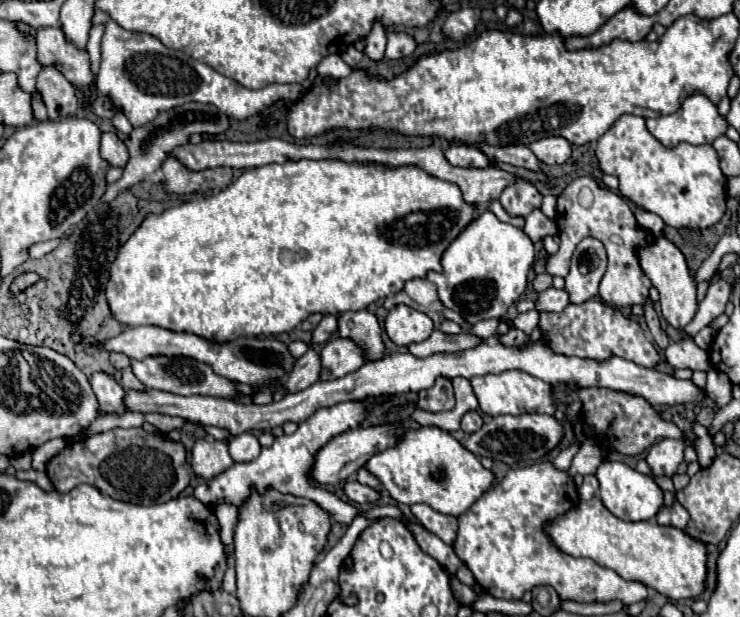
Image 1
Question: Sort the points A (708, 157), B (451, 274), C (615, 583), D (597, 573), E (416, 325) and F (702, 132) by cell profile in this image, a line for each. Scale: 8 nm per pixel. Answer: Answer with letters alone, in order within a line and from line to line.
A
B
C D
E
F

